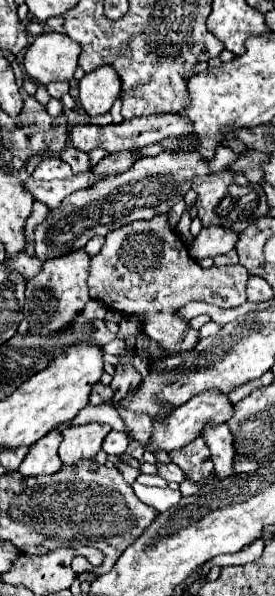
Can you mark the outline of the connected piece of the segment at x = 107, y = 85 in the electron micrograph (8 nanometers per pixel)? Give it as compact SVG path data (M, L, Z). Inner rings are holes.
M99 67L99 71L85 73L85 77L79 81L79 99L91 117L109 113L119 93L121 81L111 67Z

